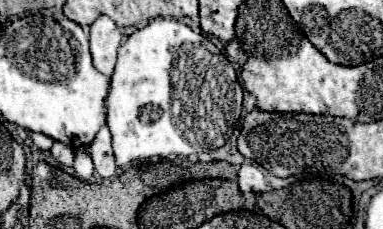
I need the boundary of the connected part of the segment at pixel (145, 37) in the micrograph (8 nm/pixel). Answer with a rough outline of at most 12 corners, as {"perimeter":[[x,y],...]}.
{"perimeter":[[177,19],[119,47],[107,127],[119,167],[215,151],[243,89]]}

